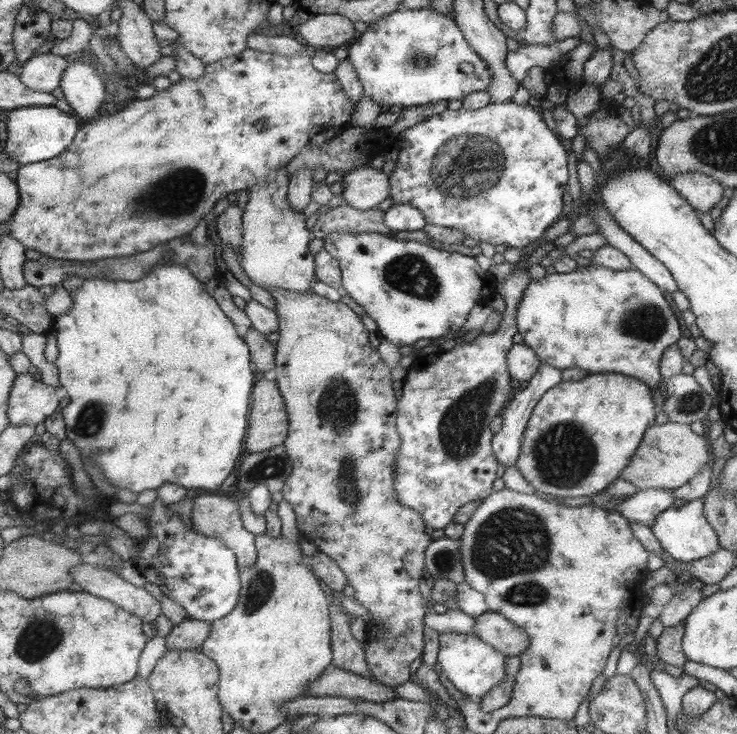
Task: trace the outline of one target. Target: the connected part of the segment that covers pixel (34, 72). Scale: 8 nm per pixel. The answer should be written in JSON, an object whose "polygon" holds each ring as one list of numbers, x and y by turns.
{"polygon":[[35,54,20,70,20,79,29,88,51,93,61,87,65,70,73,61,55,54]]}

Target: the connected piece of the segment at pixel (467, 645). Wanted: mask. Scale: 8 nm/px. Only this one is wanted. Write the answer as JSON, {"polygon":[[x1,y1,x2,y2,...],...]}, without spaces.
{"polygon":[[453,631,439,633,436,662,442,670,442,678,471,699,479,700,489,693,493,686,505,680,505,655,475,635,457,634]]}

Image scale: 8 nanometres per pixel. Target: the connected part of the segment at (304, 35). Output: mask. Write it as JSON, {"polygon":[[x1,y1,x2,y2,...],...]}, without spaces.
{"polygon":[[337,14,311,15,300,25,297,34,308,49,334,50,353,38,351,22]]}

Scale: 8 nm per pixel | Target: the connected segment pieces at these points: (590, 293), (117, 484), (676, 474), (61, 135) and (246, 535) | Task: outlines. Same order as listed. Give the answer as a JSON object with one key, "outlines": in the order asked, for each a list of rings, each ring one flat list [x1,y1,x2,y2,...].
{"outlines":[[[577,266,573,271,545,275,529,281,523,288,521,300,515,310,515,326,523,344,529,346,540,362,559,371,580,368,592,374,613,372,639,379,648,387,657,388,662,374,659,363,669,345,681,338,679,324,669,304,665,302,660,287,637,269,609,270,605,266]],[[165,264,161,266,153,266,151,268,153,272,149,272,147,276,143,276,141,280,137,282,113,282,113,280,107,280,107,278,85,278,82,282,82,285,79,288,76,288,71,291,73,295,73,308,61,316,55,317,54,328,57,330,57,346,59,350,58,358,56,359,57,368,59,368,60,373,60,385,66,389,66,394,68,395,68,404,61,409,65,422,67,425,67,436,68,439,80,450,82,459,88,458,93,462,93,466,99,470,101,476,107,478,109,484,116,489,128,490,138,494,143,492,143,490,156,490,161,486,161,484,177,484,186,490,191,489,205,489,213,490,213,488,221,487,221,482,227,478,227,474,233,470,237,458,239,458,239,452,241,452,241,442,243,442,243,436,245,436,245,422,247,422,247,404,249,404,249,394,253,394,251,386,253,386,253,374,249,370,249,352,247,352,247,344,243,342,243,338,235,334,235,328,231,321,223,314,223,311,219,308,218,304,213,302,213,298,209,294,203,292,201,288,201,282,187,268,181,266,174,266,171,264]],[[667,421,660,425,653,424,646,430,631,462,620,477,629,482,636,492,652,489,675,492,696,476,707,462,709,448,705,438,693,434,688,424]],[[25,106,10,112,8,119,9,138,2,151,9,159,21,165,52,160,65,152,81,129,82,122,74,114,65,114,54,106]],[[203,494,192,499,191,523,193,531,199,535,205,535,221,540,226,547,234,551,239,571,249,568,255,562,254,535,245,530,242,516,239,514,239,503,235,502,230,495]]]}

